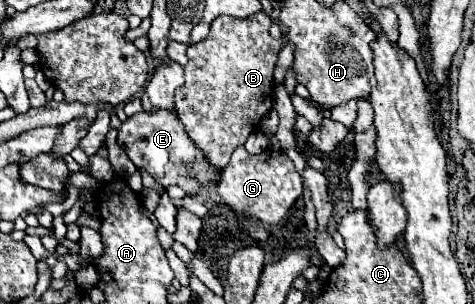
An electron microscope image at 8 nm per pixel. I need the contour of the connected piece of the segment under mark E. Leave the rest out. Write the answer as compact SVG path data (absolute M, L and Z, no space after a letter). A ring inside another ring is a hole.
M156 109L154 113L138 113L122 123L118 141L126 149L130 161L138 169L146 169L164 189L168 189L170 185L178 185L192 197L204 185L212 185L220 175L220 169L212 167L202 151L194 145L194 141L190 141L176 113L164 109Z

